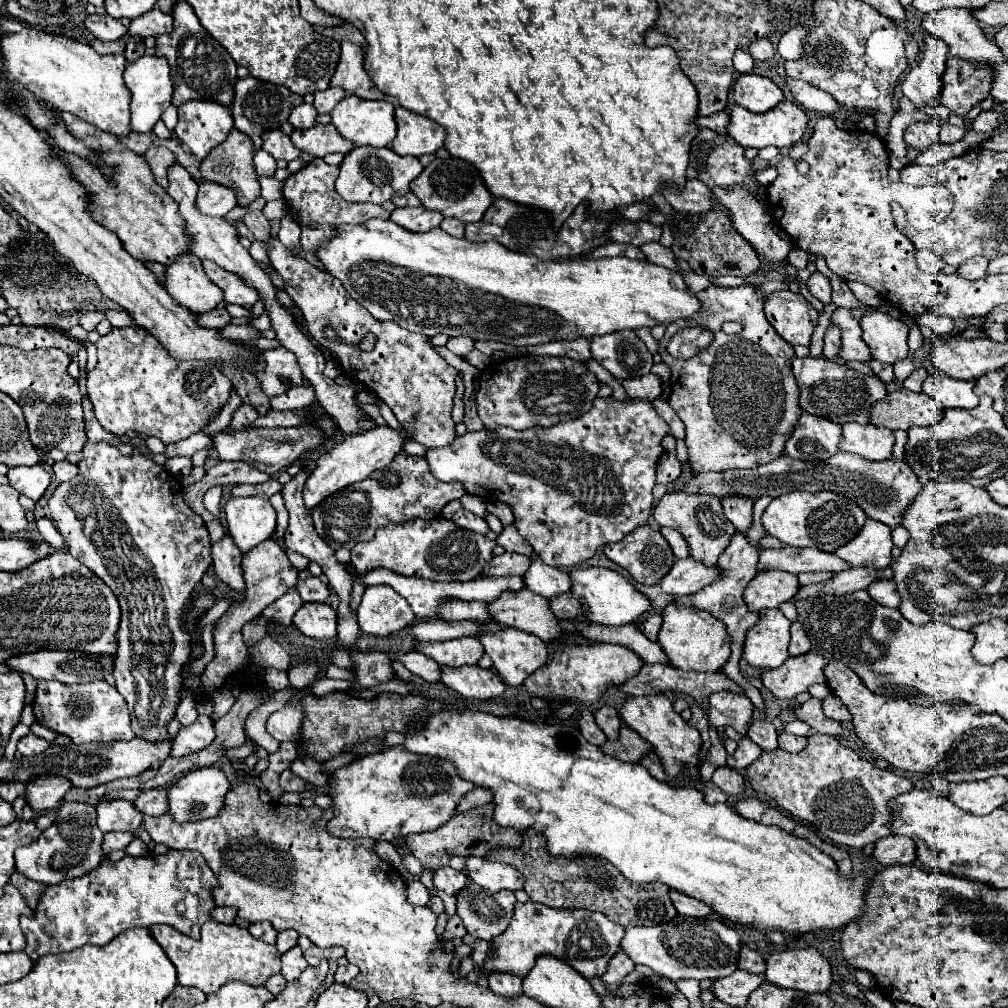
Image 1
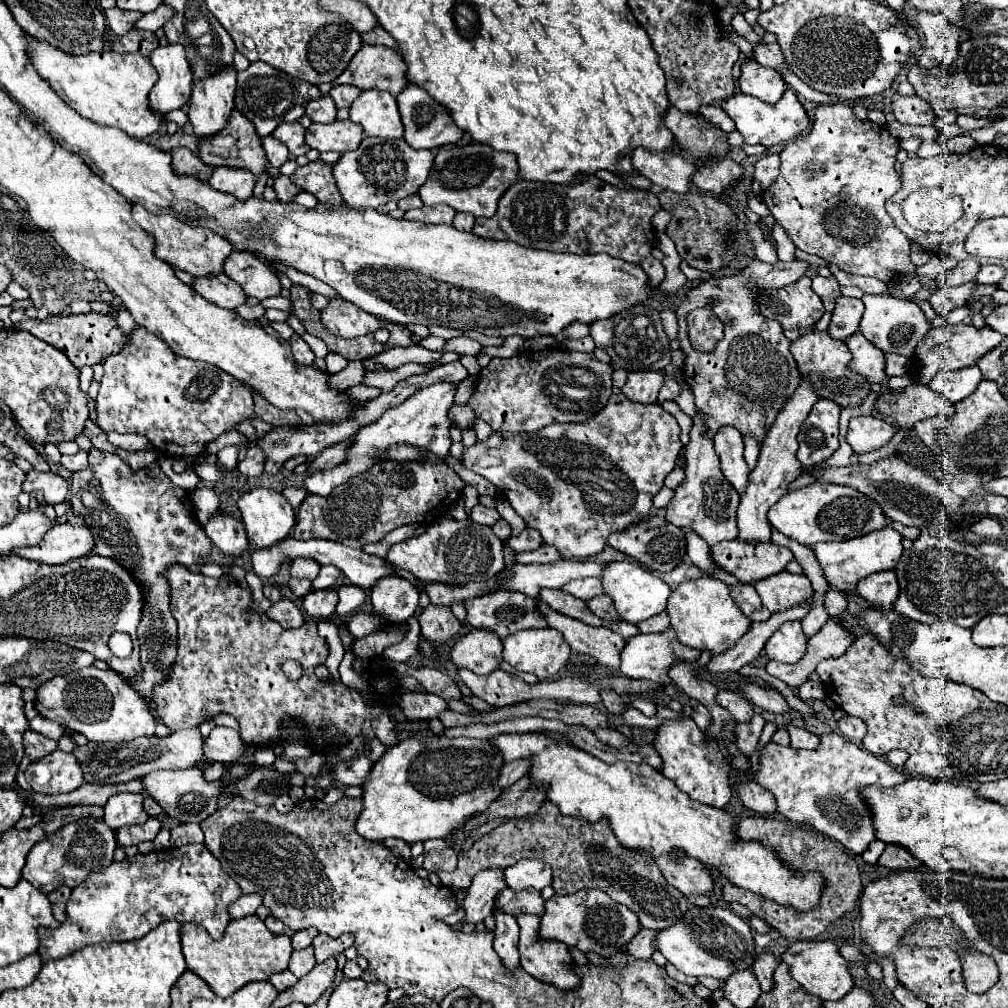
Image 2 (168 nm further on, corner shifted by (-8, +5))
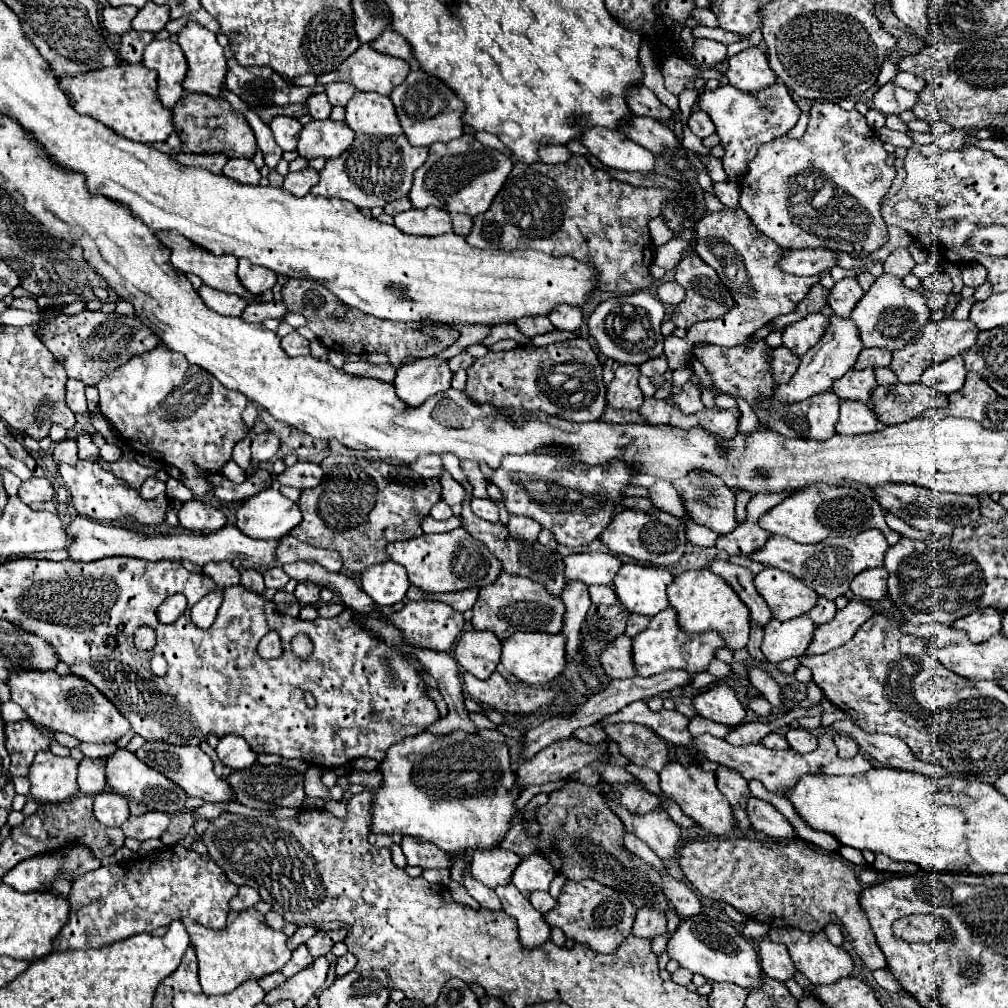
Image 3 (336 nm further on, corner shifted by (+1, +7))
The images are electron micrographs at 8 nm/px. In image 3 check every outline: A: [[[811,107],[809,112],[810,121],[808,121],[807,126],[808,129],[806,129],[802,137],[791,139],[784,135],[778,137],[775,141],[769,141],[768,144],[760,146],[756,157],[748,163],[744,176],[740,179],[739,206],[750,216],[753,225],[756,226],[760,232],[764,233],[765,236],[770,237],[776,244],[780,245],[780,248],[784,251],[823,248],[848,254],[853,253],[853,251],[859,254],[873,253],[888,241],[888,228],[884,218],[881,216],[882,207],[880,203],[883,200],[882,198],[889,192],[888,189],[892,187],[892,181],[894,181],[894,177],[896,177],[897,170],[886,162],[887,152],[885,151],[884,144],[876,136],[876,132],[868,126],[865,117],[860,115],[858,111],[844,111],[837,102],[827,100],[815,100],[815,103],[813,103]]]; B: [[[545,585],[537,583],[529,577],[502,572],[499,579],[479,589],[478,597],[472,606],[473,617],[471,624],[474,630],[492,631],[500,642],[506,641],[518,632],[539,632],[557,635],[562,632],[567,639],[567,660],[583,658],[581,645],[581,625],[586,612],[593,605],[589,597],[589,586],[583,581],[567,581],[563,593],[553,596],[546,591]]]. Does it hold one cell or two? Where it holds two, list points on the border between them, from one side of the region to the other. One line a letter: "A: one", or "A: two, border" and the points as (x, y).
A: one
B: two, border (560, 596), (559, 598), (564, 605), (562, 631)

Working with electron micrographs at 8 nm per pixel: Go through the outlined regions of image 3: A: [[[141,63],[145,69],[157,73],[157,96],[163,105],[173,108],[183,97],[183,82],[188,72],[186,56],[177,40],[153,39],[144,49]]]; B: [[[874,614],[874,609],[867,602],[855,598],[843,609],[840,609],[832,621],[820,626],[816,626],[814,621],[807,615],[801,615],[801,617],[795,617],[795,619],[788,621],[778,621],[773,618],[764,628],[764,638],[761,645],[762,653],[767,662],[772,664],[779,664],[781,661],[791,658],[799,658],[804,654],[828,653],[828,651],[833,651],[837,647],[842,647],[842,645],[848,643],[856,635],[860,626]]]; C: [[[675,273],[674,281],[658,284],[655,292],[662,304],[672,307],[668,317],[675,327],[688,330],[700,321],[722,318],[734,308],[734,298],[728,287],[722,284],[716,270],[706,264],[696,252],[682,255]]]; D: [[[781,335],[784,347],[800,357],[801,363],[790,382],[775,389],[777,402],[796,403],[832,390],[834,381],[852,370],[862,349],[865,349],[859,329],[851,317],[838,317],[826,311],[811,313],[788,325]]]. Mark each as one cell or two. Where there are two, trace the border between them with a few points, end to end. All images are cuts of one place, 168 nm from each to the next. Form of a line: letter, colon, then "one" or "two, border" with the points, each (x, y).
A: one
B: two, border (816, 626), (813, 636), (804, 651), (805, 653)
C: two, border (674, 281), (684, 289), (685, 295), (680, 302), (672, 307)
D: two, border (828, 313), (828, 323), (822, 336), (800, 357)

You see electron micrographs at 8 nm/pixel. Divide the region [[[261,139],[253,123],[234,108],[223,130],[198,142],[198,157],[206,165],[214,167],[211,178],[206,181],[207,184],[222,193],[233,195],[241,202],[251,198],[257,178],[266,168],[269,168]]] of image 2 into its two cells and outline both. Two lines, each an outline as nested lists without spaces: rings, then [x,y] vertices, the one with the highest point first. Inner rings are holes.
[[[234,108],[223,130],[198,142],[198,157],[210,167],[243,169],[253,173],[258,178],[266,168],[269,168],[261,139],[262,137],[257,134],[253,123],[250,123],[249,119],[246,119],[240,111]]]
[[[214,168],[211,178],[206,181],[213,189],[233,195],[238,201],[244,202],[253,196],[256,176],[249,171],[236,168]]]

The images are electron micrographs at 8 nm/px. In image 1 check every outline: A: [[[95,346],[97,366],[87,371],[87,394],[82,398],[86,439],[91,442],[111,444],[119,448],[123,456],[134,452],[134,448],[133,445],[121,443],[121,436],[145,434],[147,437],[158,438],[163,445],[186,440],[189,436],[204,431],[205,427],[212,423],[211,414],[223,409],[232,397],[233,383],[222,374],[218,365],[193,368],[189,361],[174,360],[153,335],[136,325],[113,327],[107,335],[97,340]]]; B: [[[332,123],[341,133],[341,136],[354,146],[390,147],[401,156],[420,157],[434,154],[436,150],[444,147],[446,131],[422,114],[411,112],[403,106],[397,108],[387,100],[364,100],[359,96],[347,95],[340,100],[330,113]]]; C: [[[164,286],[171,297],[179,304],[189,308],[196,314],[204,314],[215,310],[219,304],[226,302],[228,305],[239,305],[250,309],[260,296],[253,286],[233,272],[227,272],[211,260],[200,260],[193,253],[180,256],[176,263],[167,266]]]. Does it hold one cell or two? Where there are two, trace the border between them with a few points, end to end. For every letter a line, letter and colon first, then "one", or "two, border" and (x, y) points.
A: two, border (86, 397), (92, 406), (93, 415), (97, 422), (111, 434), (120, 436)
B: two, border (395, 108), (393, 114), (396, 131), (389, 144), (390, 146)
C: two, border (202, 261), (204, 273), (222, 291), (224, 301)

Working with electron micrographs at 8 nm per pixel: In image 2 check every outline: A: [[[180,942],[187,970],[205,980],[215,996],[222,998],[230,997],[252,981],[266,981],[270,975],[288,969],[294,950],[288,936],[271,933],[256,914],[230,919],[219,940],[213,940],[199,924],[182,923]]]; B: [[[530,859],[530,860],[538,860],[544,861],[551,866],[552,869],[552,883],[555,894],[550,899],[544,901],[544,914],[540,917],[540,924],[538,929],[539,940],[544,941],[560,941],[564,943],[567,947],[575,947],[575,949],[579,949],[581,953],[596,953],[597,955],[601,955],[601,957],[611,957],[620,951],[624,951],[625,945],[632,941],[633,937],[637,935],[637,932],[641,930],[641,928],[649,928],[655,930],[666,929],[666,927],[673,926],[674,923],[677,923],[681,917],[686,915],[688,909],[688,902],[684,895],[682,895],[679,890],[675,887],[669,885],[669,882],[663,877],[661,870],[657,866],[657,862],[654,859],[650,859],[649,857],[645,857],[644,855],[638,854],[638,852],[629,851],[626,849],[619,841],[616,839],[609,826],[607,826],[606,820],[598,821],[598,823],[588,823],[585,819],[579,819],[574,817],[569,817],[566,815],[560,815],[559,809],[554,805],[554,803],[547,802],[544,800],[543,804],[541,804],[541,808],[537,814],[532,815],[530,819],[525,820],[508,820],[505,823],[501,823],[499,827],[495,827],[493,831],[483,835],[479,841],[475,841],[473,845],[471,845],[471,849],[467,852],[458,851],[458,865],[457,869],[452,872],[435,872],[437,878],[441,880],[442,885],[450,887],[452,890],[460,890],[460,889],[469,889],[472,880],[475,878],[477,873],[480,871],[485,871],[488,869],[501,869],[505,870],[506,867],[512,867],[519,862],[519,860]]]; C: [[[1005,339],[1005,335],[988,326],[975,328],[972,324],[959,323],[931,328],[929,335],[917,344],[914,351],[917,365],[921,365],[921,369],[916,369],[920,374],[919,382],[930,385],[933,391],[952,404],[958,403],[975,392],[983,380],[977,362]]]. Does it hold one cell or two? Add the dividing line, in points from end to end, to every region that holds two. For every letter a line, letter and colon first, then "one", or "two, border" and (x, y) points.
A: one
B: two, border (555, 894), (570, 894), (581, 888), (598, 888), (630, 909), (642, 927)
C: two, border (975, 366), (966, 366), (955, 370), (940, 370), (930, 380), (929, 384)

